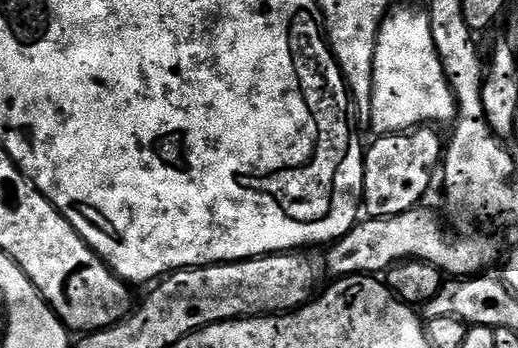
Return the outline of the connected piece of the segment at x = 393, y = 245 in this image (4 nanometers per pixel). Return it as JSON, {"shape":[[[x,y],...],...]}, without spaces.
{"shape":[[[417,206],[397,216],[361,219],[342,239],[327,249],[328,268],[333,272],[333,277],[384,274],[405,260],[432,264],[452,278],[467,278],[491,269],[488,267],[500,256],[500,244],[494,237],[460,236],[455,240],[444,229],[445,221],[440,221],[430,209],[424,207]]]}

